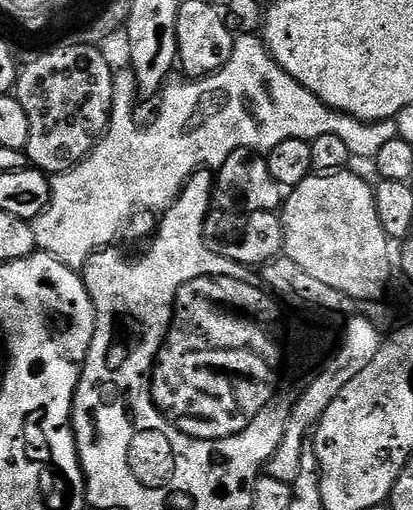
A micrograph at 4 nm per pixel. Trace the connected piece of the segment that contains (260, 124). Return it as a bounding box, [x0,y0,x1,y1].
[32,34,397,269]

